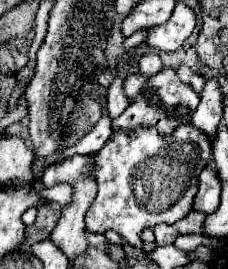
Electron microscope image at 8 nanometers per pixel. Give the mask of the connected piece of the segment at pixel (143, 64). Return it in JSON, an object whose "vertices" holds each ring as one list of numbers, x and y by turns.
{"vertices":[[156,52,144,54,144,56,138,60,138,64,140,64,140,72,146,74,146,76,152,76,152,74,156,74,156,72,162,70,162,60,160,60,160,56,158,56]]}

